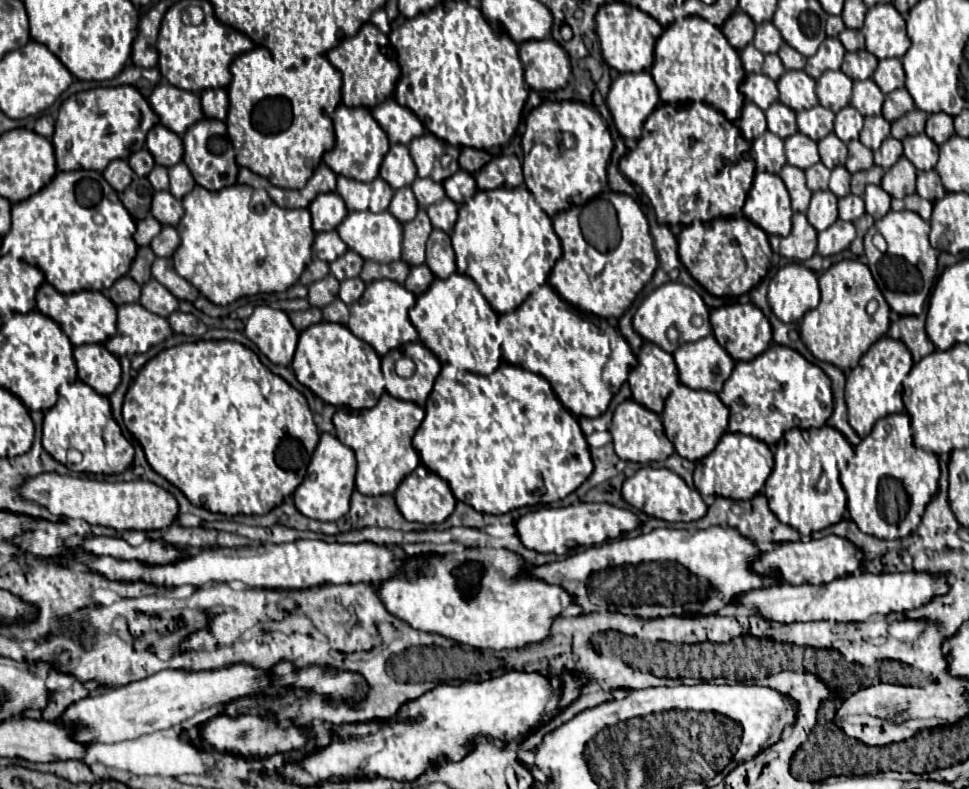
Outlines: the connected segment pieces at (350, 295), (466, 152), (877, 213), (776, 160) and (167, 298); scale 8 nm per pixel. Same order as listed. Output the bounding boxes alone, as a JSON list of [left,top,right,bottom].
[[337,277,365,305],[459,147,491,173],[863,185,891,219],[751,131,787,173],[139,279,179,317]]

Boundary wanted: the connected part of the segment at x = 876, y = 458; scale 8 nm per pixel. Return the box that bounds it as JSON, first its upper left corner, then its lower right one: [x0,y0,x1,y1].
[841,413,940,539]

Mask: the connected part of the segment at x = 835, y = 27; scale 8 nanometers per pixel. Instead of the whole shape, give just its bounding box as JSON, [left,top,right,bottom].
[827,15,845,37]

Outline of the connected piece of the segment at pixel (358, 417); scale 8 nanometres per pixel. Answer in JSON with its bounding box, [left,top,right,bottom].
[333,393,425,495]

